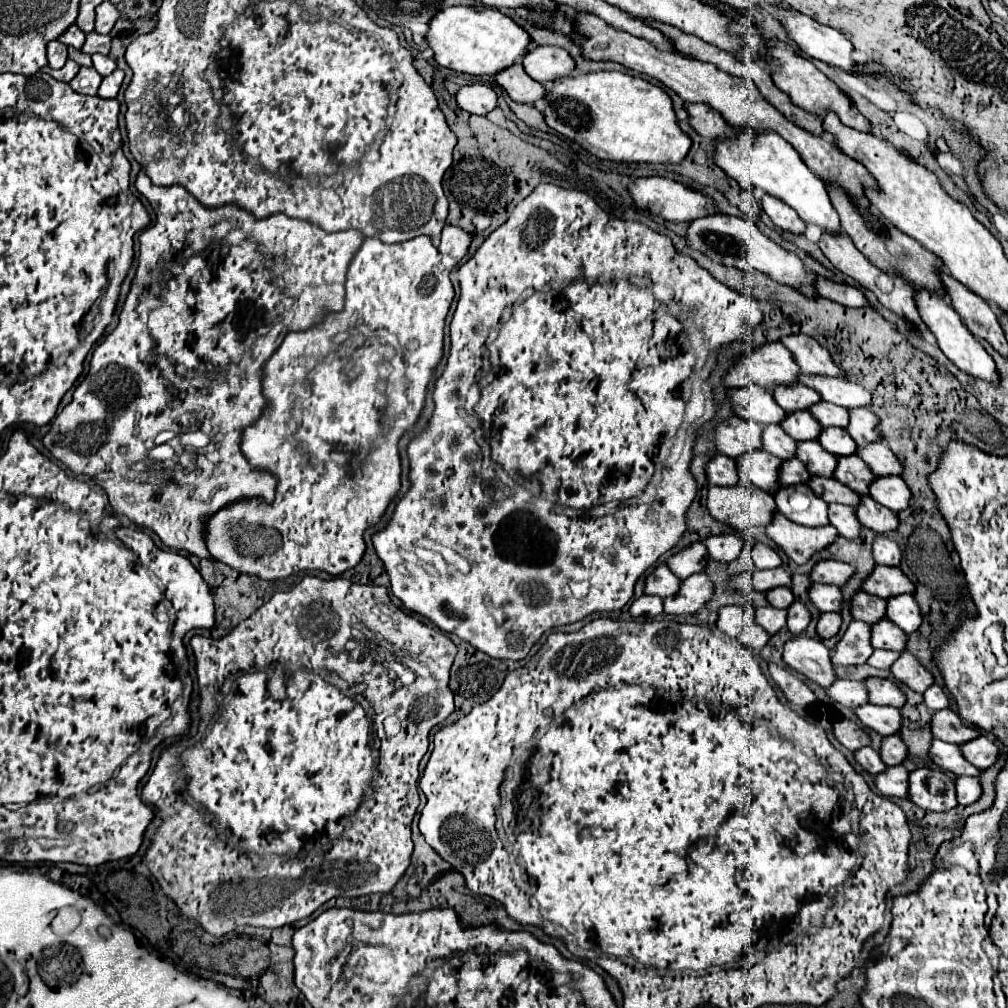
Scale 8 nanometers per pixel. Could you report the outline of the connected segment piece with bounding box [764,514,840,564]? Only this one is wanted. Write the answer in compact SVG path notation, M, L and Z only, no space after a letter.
M778 514L764 530L796 564L806 564L816 552L834 544L840 536L834 526L806 528L790 522L782 514Z

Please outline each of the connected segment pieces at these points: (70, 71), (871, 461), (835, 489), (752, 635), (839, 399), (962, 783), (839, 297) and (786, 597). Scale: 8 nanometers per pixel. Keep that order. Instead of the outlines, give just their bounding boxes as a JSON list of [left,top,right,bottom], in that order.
[[48,60,80,82],[856,442,902,476],[808,476,860,506],[740,626,770,656],[800,374,872,410],[956,776,982,806],[816,278,868,308],[766,588,794,608]]

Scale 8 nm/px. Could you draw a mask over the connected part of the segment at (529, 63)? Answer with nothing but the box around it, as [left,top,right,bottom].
[522,46,574,86]

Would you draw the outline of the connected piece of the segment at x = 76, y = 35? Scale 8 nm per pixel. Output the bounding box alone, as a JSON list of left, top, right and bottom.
[58,26,86,50]

